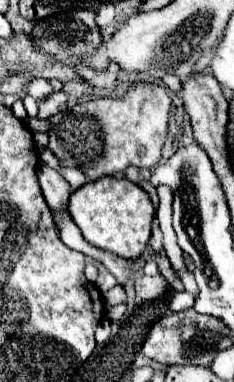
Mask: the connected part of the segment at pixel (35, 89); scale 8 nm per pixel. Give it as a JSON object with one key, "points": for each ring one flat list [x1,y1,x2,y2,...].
{"points":[[30,78,28,80,28,90,26,90,26,94,30,94,34,100,44,100,48,94,52,92,52,86,46,82,46,80,42,80,42,78]]}

